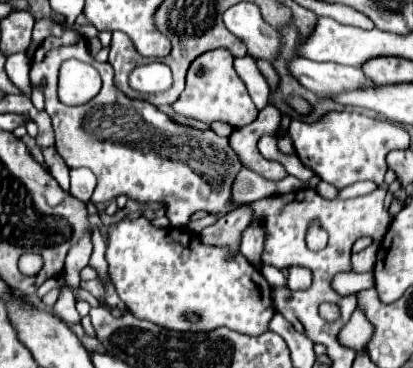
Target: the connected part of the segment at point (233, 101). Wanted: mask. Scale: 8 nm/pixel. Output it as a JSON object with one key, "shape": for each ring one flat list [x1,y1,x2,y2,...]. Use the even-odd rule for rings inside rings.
{"shape":[[212,49,198,55,192,61,186,75,186,89,182,91,180,99,172,105,172,109,188,119,196,119,206,125,212,125,214,121,222,121,232,125,234,129,252,123,258,115,258,109,250,99,246,85,242,83,242,79,238,79,238,73,234,71,232,53,228,49]]}

